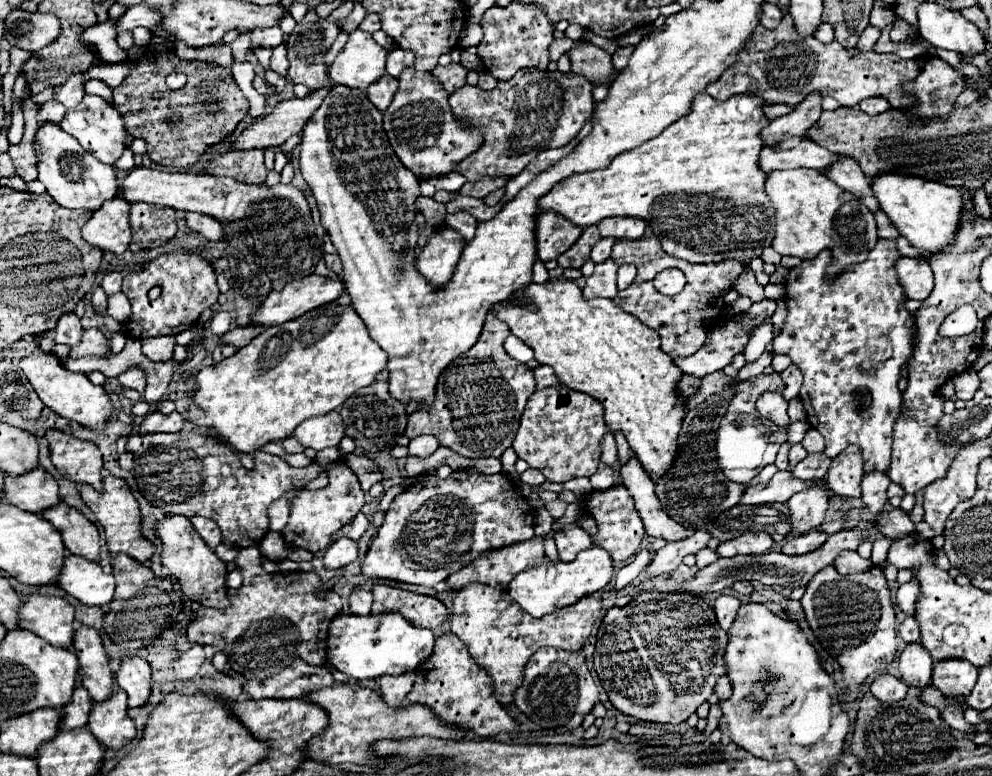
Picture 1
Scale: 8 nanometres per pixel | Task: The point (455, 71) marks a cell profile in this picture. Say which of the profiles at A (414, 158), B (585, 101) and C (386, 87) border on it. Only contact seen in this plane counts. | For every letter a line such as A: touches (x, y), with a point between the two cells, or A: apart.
A: touches (440, 82)
B: touches (458, 88)
C: apart

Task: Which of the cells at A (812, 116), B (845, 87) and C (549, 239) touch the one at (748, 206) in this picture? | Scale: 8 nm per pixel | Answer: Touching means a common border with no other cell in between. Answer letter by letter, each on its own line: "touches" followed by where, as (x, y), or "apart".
A: touches (761, 135)
B: touches (736, 94)
C: touches (564, 217)

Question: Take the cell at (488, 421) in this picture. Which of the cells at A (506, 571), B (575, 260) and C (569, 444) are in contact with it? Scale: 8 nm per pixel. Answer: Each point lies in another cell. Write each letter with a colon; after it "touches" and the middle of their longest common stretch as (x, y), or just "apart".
A: apart
B: apart
C: touches (521, 415)

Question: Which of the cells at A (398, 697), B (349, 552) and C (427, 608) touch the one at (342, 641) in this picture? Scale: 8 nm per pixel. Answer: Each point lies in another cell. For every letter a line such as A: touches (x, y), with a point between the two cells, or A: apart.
A: touches (396, 675)
B: apart
C: touches (404, 619)

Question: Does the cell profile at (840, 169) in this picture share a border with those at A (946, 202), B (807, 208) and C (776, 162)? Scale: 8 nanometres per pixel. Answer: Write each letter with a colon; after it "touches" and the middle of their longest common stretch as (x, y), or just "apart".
A: touches (871, 187)
B: touches (840, 186)
C: touches (832, 164)

